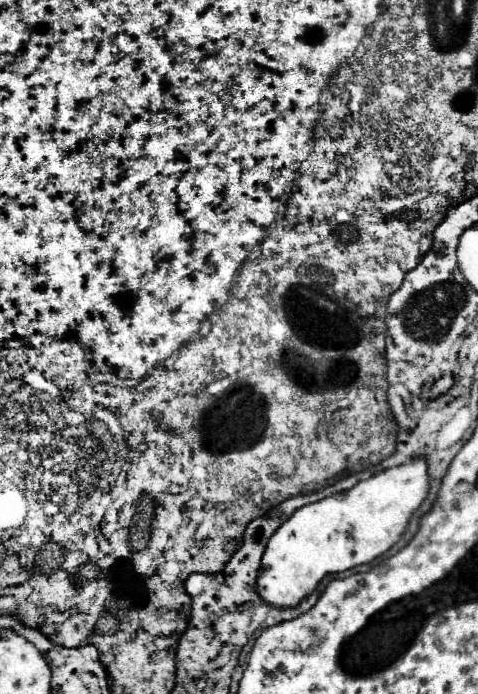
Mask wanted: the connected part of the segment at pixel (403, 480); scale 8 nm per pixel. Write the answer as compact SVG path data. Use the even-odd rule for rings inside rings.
M418 455L410 463L358 481L348 491L300 507L268 541L256 587L258 595L276 607L296 607L324 575L374 561L400 541L412 513L428 497L428 491L428 461Z

